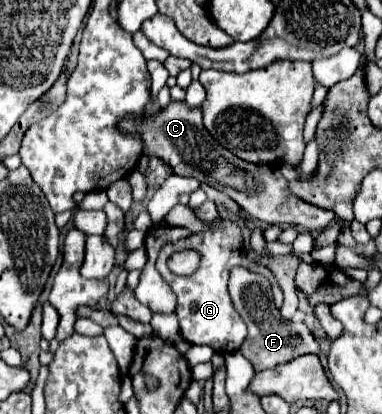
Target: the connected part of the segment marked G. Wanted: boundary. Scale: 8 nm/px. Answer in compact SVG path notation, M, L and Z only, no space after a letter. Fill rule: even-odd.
M218 218L214 222L210 222L210 228L204 232L196 232L190 234L188 238L182 238L178 242L168 242L162 246L160 256L156 260L156 268L162 274L162 278L172 286L174 294L178 296L178 306L176 306L176 316L180 320L180 332L184 336L184 340L188 340L190 344L206 344L210 348L214 348L218 354L226 354L232 350L238 350L240 344L246 338L246 324L240 318L240 314L234 310L230 294L228 294L228 276L230 276L230 268L242 264L252 268L258 274L264 274L272 288L274 288L274 302L280 308L284 294L282 288L278 286L278 280L274 278L274 274L256 262L250 262L246 258L244 252L244 236L242 230L236 222L228 220L228 218ZM182 248L194 248L202 254L202 266L198 268L198 272L194 276L176 276L168 270L166 260L172 256L172 252L182 250Z

